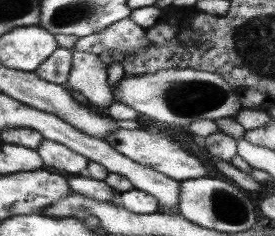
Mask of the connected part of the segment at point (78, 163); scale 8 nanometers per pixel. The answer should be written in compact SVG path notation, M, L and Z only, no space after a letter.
M44 139L36 151L46 167L51 170L57 169L57 172L62 171L63 175L65 173L69 173L70 176L84 175L89 162L83 155L53 140Z

